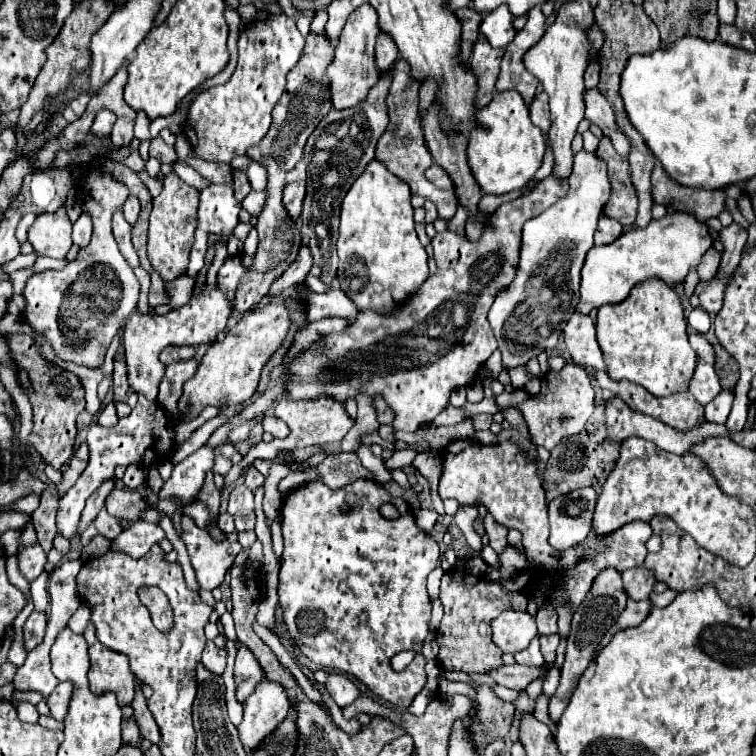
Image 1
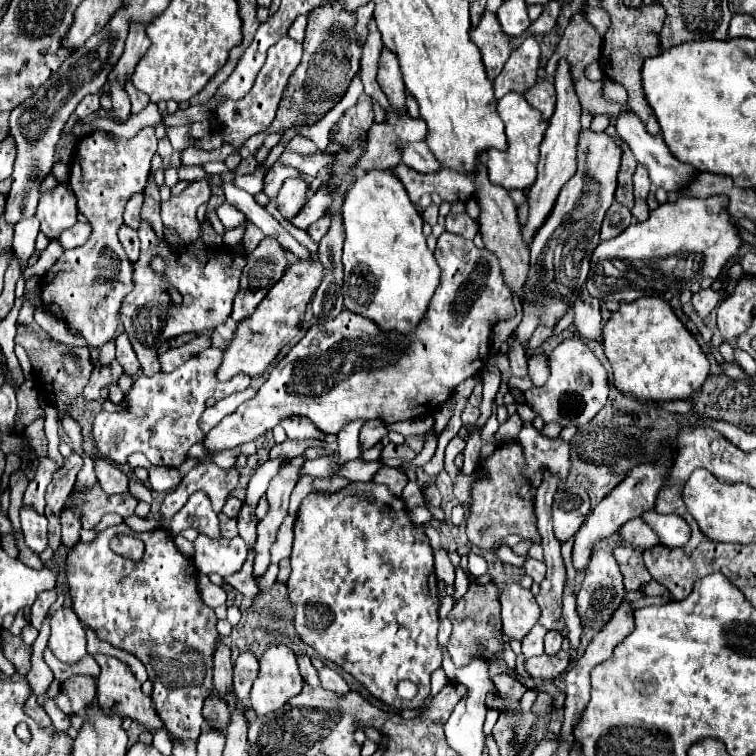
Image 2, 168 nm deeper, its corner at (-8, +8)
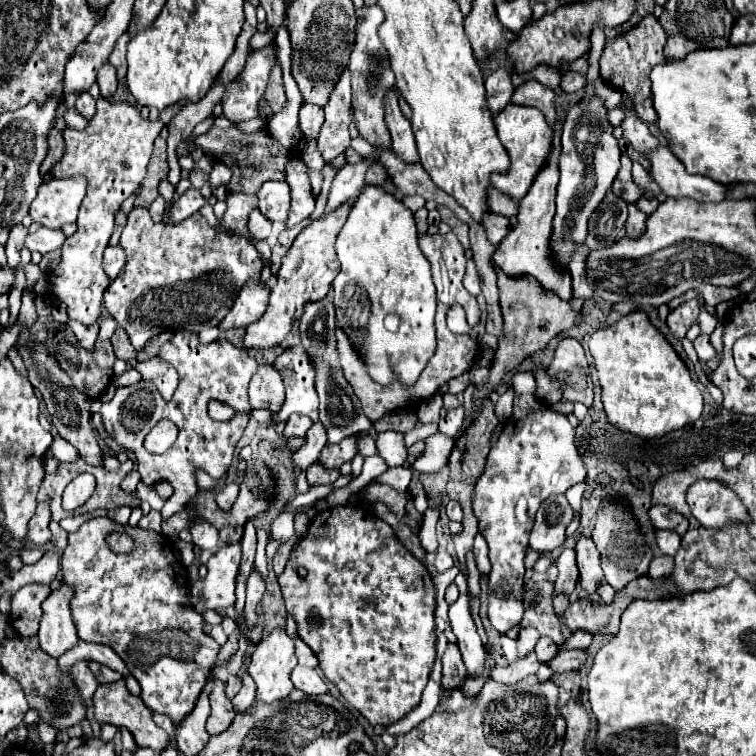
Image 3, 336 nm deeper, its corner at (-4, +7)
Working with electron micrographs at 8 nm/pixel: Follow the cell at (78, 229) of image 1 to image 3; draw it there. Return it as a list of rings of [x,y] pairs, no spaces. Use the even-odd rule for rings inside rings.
[[[40,228],[40,232],[36,234],[28,234],[26,236],[26,242],[24,246],[32,252],[32,250],[38,250],[40,254],[46,254],[46,252],[52,252],[52,250],[58,250],[64,242],[64,234],[60,230],[48,230],[48,228]]]

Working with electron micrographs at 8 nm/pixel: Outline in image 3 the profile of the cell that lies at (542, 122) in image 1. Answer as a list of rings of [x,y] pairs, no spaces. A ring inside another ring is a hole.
[[[528,80],[524,84],[520,84],[516,90],[514,90],[514,96],[512,96],[512,102],[514,104],[520,104],[520,106],[532,106],[532,108],[538,108],[544,116],[546,116],[546,122],[550,126],[554,126],[556,122],[556,106],[554,106],[554,90],[540,84],[538,80]]]

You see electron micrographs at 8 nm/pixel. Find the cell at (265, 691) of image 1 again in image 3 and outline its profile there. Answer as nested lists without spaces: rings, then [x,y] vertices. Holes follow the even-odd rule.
[[[274,628],[256,644],[250,658],[248,672],[258,686],[256,700],[274,702],[286,698],[286,694],[294,690],[294,686],[290,686],[290,672],[294,666],[294,640],[286,634],[286,628]]]

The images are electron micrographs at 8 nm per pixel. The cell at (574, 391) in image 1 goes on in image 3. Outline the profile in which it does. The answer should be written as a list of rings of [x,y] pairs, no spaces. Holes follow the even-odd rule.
[[[562,338],[556,346],[556,354],[548,366],[550,376],[562,382],[562,400],[584,402],[592,406],[594,388],[588,374],[588,362],[582,344],[576,338]]]

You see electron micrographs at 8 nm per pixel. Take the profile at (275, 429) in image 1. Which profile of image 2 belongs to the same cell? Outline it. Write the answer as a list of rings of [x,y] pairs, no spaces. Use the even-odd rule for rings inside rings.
[[[290,415],[290,417],[284,417],[280,421],[280,425],[284,427],[288,439],[312,439],[312,437],[318,437],[318,439],[324,439],[318,431],[318,427],[308,419],[308,417],[302,417],[302,415]]]

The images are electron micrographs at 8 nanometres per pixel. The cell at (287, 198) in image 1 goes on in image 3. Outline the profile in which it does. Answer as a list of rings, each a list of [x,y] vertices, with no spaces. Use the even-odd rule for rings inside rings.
[[[264,182],[258,196],[258,210],[270,220],[270,222],[284,222],[286,214],[290,210],[290,188],[286,182]]]

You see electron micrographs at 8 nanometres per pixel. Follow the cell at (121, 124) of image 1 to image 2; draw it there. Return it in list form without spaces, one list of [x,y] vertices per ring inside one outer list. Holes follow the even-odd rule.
[[[118,83],[112,85],[110,99],[112,99],[112,111],[114,111],[114,115],[116,115],[120,121],[126,121],[126,119],[130,117],[132,105],[130,105],[130,99],[128,99],[126,91],[124,91]]]

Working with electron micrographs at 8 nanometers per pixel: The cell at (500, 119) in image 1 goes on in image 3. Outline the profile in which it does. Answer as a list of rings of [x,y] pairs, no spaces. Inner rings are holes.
[[[508,104],[500,114],[494,116],[496,122],[496,130],[498,130],[498,138],[504,144],[508,156],[510,156],[510,170],[504,176],[494,176],[492,178],[492,186],[504,194],[508,194],[514,200],[522,200],[526,196],[526,192],[530,190],[536,174],[542,170],[542,166],[546,164],[550,150],[552,150],[552,128],[546,124],[544,116],[540,110],[528,108],[528,106],[516,106],[516,104]]]

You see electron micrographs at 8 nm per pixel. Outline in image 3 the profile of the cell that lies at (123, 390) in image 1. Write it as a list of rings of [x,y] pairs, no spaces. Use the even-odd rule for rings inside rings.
[[[122,326],[116,328],[114,336],[110,338],[112,340],[112,348],[114,348],[114,354],[116,358],[122,358],[122,360],[132,360],[136,356],[136,348],[130,344],[130,338],[126,334],[126,330],[122,330]]]

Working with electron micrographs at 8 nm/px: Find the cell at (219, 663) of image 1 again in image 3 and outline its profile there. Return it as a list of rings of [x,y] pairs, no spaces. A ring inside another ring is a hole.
[[[212,680],[212,682],[214,682],[214,690],[210,694],[212,714],[206,722],[206,730],[210,736],[224,732],[234,720],[234,708],[232,708],[232,702],[228,700],[228,696],[224,694],[224,684],[220,680]]]

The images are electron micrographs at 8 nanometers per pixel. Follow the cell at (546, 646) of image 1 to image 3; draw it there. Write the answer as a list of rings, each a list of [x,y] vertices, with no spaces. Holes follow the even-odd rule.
[[[542,636],[540,640],[538,640],[538,644],[536,644],[536,656],[538,656],[538,662],[542,662],[542,664],[546,664],[546,662],[550,662],[556,654],[558,654],[558,646],[550,640],[550,638],[546,638],[546,636]]]

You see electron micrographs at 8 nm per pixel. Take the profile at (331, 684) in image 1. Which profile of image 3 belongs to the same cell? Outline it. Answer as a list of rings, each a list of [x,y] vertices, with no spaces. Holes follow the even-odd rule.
[[[296,666],[290,674],[290,680],[294,684],[296,690],[302,690],[310,696],[318,696],[318,694],[326,694],[326,682],[324,678],[314,670],[314,668],[304,668],[304,666]]]

